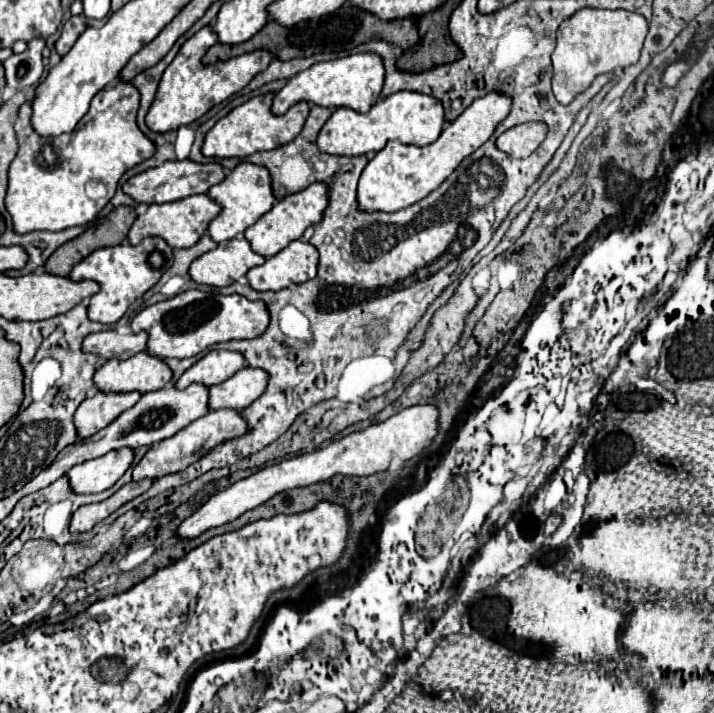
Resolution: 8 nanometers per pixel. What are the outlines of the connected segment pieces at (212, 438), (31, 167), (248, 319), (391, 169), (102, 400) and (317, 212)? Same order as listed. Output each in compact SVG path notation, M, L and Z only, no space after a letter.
M219 409L219 411L209 411L207 415L203 415L201 419L193 421L191 425L187 425L185 429L181 429L177 435L163 439L159 445L155 443L145 457L135 465L133 469L133 479L141 481L145 477L149 479L159 479L163 475L169 473L179 473L185 471L191 463L199 461L203 455L207 455L207 451L213 451L215 445L225 443L227 439L237 439L243 437L249 431L249 423L243 419L241 411L235 409Z
M119 81L115 87L101 89L93 101L85 117L77 123L73 133L65 133L59 137L41 137L31 127L31 101L25 101L19 109L19 117L15 121L15 133L19 141L19 153L9 167L9 189L7 189L7 209L13 217L15 233L29 231L63 231L75 225L87 225L95 219L109 199L115 195L117 183L121 175L135 167L137 163L149 159L155 153L155 145L139 131L137 127L137 109L139 109L139 91L129 81Z
M185 291L171 299L159 301L155 305L145 307L139 315L133 317L131 329L147 331L149 343L147 351L157 357L193 357L207 347L231 341L231 339L253 339L267 331L269 327L269 309L263 301L249 301L243 295L221 295L217 291Z
M489 93L481 99L475 99L455 121L447 123L441 137L435 143L425 147L405 145L399 141L387 143L363 169L357 189L359 209L363 211L399 211L405 209L431 191L435 191L455 169L457 165L469 157L475 149L479 149L497 129L497 125L509 115L511 99L503 93Z
M103 393L85 399L75 413L75 427L79 437L91 437L95 431L113 423L123 411L133 407L139 401L139 393Z
M313 183L299 193L287 195L285 199L277 201L271 211L267 211L255 225L251 225L245 231L245 239L251 243L253 251L257 251L259 255L263 255L263 257L277 255L291 241L299 239L307 227L311 227L311 225L319 223L319 219L323 219L323 211L327 209L327 203L329 203L327 195L329 195L327 183Z

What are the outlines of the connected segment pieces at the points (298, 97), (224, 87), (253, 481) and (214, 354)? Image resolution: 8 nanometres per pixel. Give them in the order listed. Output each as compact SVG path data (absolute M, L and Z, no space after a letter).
M355 53L341 59L321 61L291 77L287 85L275 95L271 111L275 115L283 115L295 103L307 101L321 107L351 107L353 111L367 113L371 105L379 99L383 83L385 83L383 59L379 59L379 55L375 53Z
M211 25L201 27L191 39L185 41L185 45L177 53L177 57L165 69L159 89L157 89L157 95L155 95L155 101L145 117L145 123L151 131L165 133L165 131L179 129L181 125L193 123L195 119L205 115L213 105L217 105L217 103L225 101L227 97L231 97L233 93L241 91L259 71L265 71L273 59L269 51L257 49L257 51L233 57L229 61L205 65L201 59L207 53L207 49L215 43L217 43L217 35L211 29Z
M431 403L425 405L413 405L407 407L399 413L395 413L393 417L389 417L383 423L375 423L369 425L363 431L355 431L349 433L337 441L333 441L331 445L323 447L323 449L315 449L311 453L303 453L299 457L291 457L285 459L281 463L275 463L271 467L259 469L257 473L249 475L247 479L241 479L237 483L233 483L231 487L215 493L201 509L197 509L191 517L187 517L181 527L179 527L179 537L185 539L193 539L197 535L201 535L203 531L211 529L211 527L219 527L223 523L229 523L233 519L237 519L239 515L243 515L249 509L255 509L257 505L269 501L273 495L287 491L287 489L295 489L295 487L307 487L319 481L327 481L333 475L341 473L341 475L371 475L371 473L379 473L379 471L387 471L389 463L399 457L401 461L409 461L415 455L419 455L425 447L429 447L433 443L433 439L439 433L439 409Z
M209 351L203 359L199 359L181 375L175 387L185 389L191 383L205 383L207 387L211 387L223 383L245 365L247 361L243 359L243 355L239 355L239 351Z

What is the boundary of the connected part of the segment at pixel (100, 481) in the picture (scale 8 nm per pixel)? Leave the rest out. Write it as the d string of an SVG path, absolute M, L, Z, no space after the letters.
M123 447L119 451L109 451L103 457L75 465L67 477L75 493L99 493L109 487L131 467L135 451Z

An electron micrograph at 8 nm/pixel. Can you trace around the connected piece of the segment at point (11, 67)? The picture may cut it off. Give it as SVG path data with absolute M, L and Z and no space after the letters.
M33 39L27 43L27 51L19 55L11 55L5 61L5 77L7 85L15 91L27 89L39 81L43 75L43 63L41 63L41 51L45 47L45 39Z

